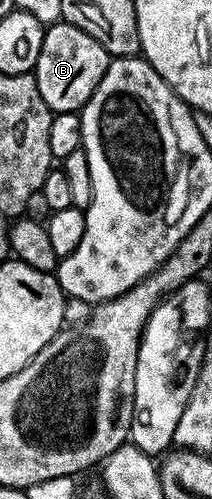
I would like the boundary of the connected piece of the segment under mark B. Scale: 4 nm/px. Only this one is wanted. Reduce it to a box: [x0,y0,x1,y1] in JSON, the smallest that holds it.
[34,21,109,113]

